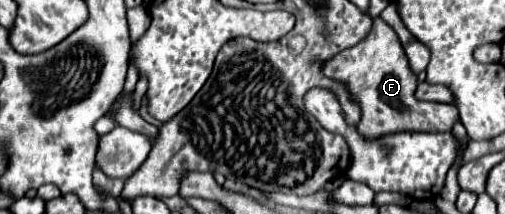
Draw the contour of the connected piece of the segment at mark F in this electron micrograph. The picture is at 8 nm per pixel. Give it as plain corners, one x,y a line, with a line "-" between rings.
380,16
374,18
374,30
370,32
370,36
366,36
366,40
322,62
322,72
334,80
342,80
348,84
350,92
362,106
362,120
358,124
358,130
366,138
402,130
450,132
460,118
454,104
416,100
414,88
418,76
410,70
408,58
396,32
386,22
382,22

